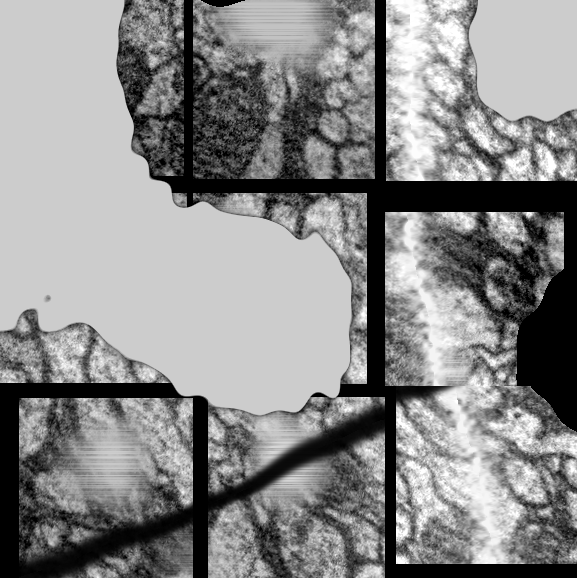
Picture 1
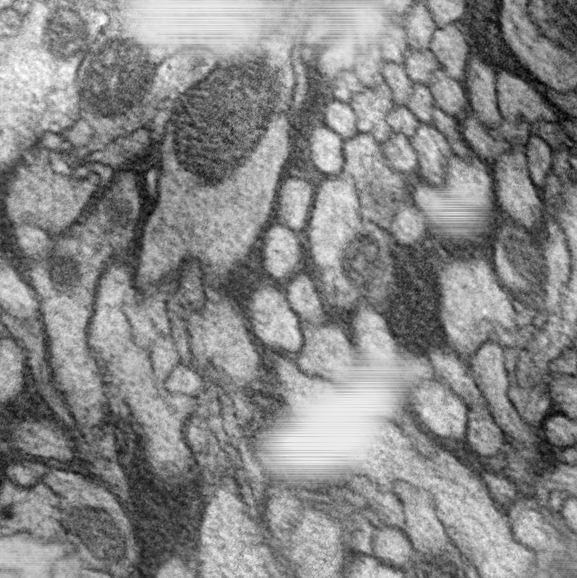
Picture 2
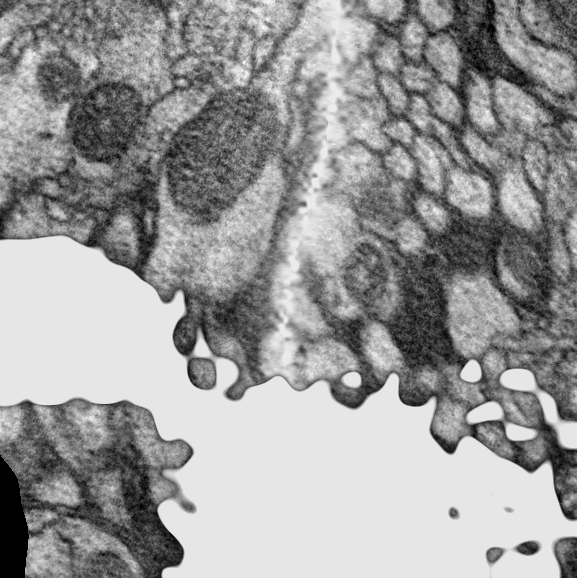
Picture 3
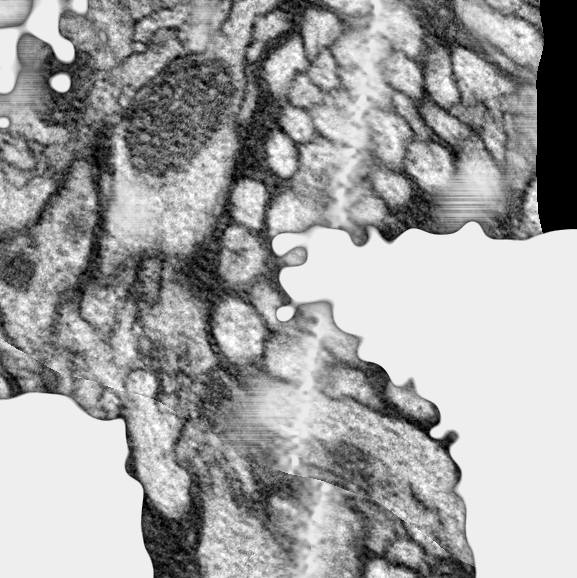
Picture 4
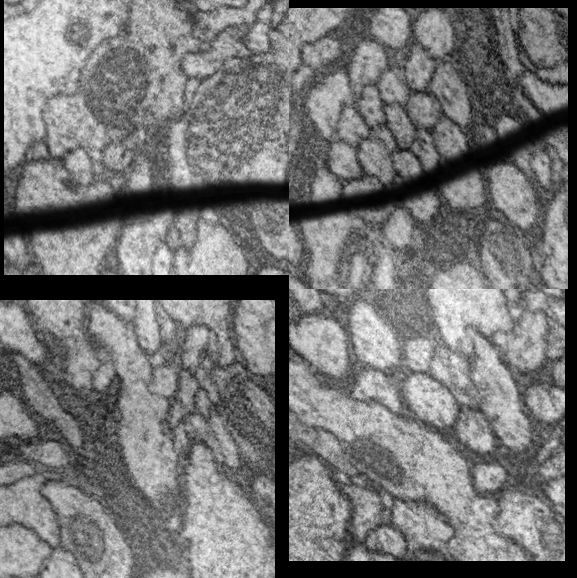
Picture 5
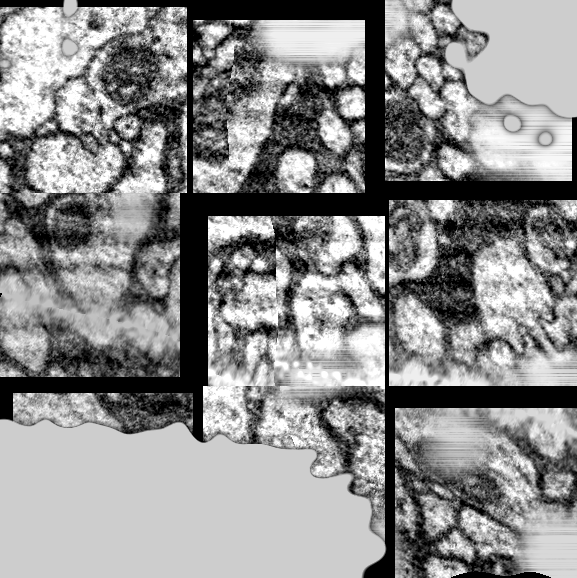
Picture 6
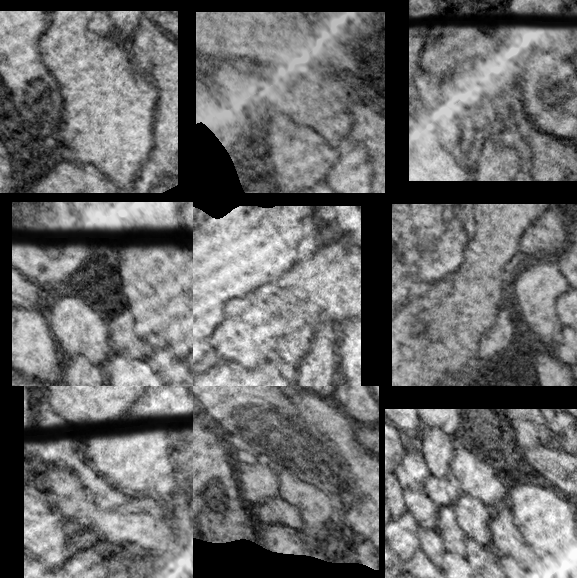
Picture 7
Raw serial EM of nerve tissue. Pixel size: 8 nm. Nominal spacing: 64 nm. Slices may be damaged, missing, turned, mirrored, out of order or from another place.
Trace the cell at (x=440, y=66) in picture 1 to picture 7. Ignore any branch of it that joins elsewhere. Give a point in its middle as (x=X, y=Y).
(x=474, y=517)

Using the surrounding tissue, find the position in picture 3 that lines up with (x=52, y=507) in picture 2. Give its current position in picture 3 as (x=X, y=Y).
(x=61, y=552)

